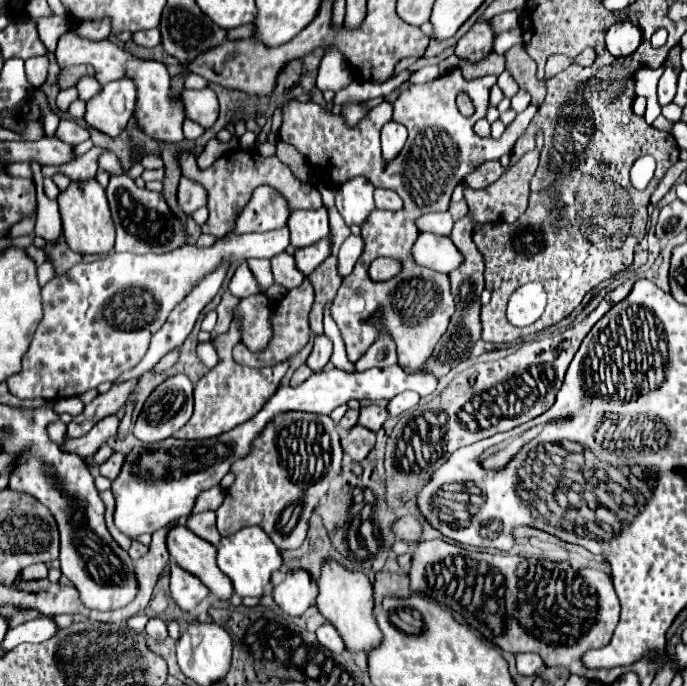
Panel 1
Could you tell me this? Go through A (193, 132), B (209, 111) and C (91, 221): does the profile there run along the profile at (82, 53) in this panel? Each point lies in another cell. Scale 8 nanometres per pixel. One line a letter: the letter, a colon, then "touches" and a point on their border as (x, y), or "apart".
A: touches (182, 130)
B: touches (182, 106)
C: apart

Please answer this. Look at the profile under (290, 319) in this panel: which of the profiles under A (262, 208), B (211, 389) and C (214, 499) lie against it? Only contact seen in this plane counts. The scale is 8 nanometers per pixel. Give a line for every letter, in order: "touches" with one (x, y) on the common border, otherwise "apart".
A: apart
B: touches (259, 367)
C: apart

